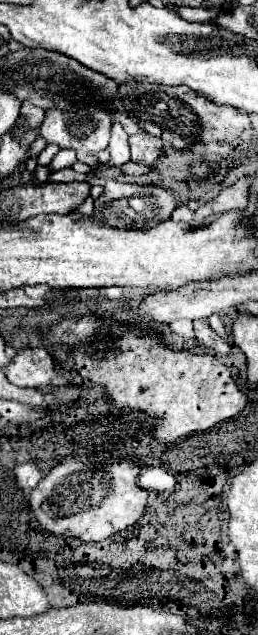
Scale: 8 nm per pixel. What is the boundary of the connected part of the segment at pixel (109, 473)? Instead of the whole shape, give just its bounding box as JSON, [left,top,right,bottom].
[29,461,147,541]

